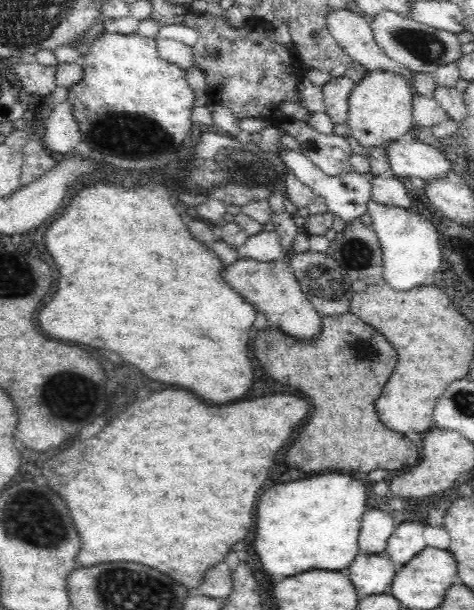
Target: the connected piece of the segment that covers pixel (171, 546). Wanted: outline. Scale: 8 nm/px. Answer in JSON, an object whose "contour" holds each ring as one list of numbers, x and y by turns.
{"contour":[[163,390,155,392,143,400,137,400,127,410,119,412,111,424,107,424,101,432,97,432,89,440,75,442,71,448,59,452,57,456,49,458,49,462,43,464,43,474,49,478,49,486,65,498,65,504,69,506,69,514,73,514,73,524,77,526,77,532,81,534,81,554,77,554,77,564,81,566,93,566,97,562,137,562,151,566,155,570,161,570,163,574,169,574,175,582,181,582,189,591,195,590,201,584,201,578,205,570,225,558,225,554,231,550,231,546,245,538,247,532,253,526,253,506,259,488,263,486,263,480,269,474,269,468,273,466,275,456,267,456,273,452,279,452,283,444,287,444,287,438,291,432,299,426,299,422,307,416,309,404,291,394,275,394,267,398,255,398,245,400,237,404,225,404,225,406,209,406,201,400,197,400,187,390]]}

